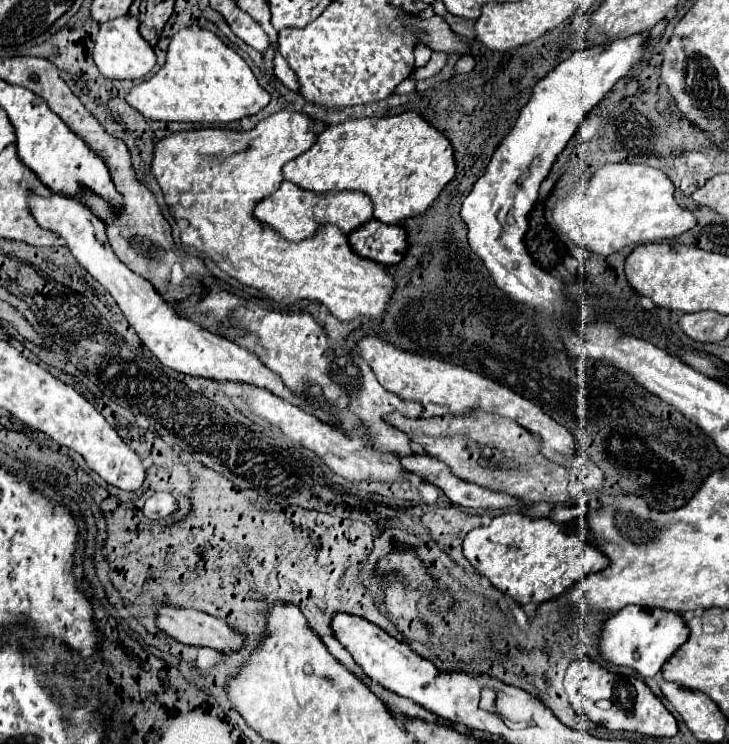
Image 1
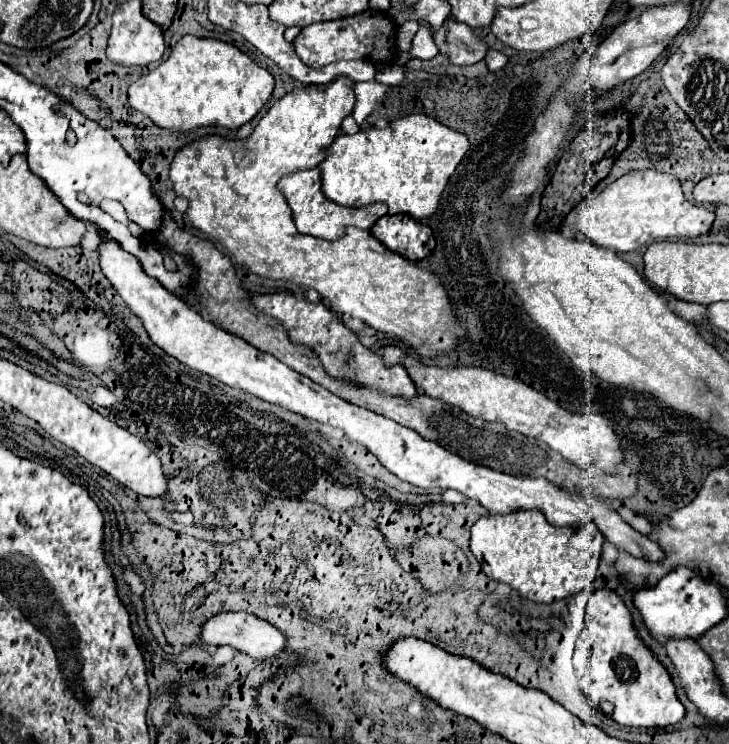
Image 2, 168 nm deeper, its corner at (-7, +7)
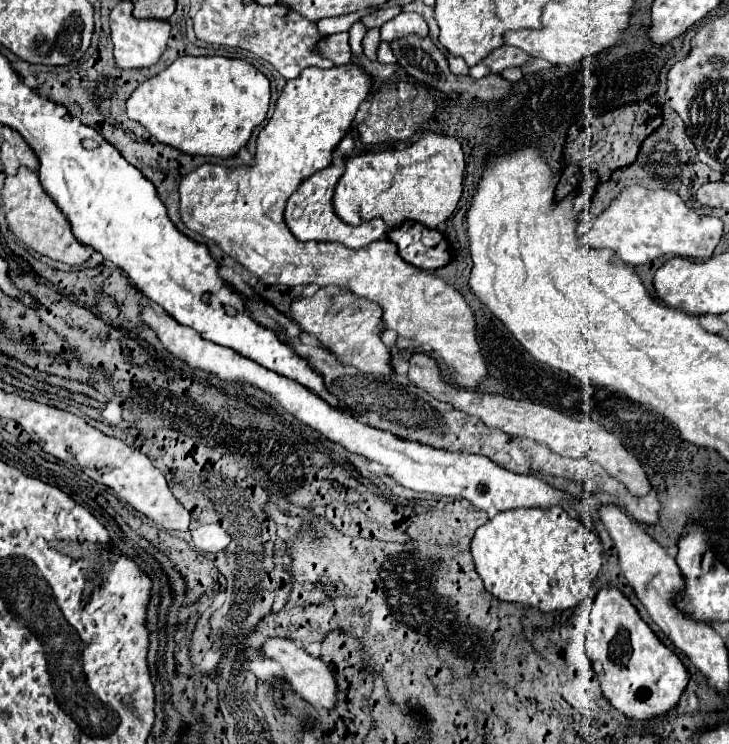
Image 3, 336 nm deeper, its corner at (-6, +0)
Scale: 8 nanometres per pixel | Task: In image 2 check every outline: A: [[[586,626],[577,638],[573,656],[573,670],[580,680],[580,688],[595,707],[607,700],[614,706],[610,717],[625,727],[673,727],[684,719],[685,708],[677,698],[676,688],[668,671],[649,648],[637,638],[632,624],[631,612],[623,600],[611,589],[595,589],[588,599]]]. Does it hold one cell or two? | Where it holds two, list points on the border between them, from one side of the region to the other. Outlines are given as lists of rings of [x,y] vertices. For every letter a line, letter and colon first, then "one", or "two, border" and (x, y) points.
A: one

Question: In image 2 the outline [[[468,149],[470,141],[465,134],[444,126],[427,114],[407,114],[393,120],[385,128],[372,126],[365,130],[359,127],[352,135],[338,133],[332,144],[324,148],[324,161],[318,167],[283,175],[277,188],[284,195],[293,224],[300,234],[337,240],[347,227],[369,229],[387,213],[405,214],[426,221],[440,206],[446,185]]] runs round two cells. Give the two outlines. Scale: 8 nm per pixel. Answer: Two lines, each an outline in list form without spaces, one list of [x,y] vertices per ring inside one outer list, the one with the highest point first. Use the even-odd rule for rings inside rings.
[[[407,114],[393,120],[385,128],[364,129],[356,133],[341,134],[334,138],[325,150],[324,161],[320,162],[322,193],[328,200],[344,207],[363,207],[373,202],[382,202],[390,215],[405,214],[417,220],[426,221],[440,206],[441,196],[456,167],[461,165],[464,155],[470,149],[465,134],[452,130],[427,114]]]
[[[317,167],[283,175],[277,188],[286,199],[298,232],[323,240],[337,240],[343,236],[347,227],[369,229],[376,220],[387,214],[387,207],[382,202],[373,202],[363,207],[344,207],[328,200],[322,193]]]

